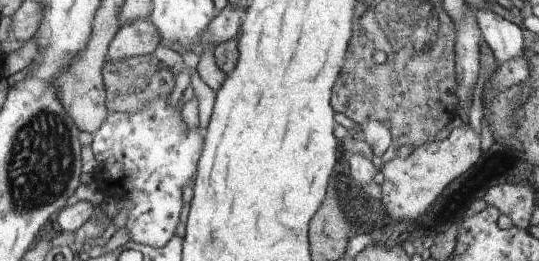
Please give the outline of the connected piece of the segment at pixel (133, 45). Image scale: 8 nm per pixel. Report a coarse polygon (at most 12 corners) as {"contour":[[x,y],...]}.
{"contour":[[149,18],[123,24],[108,60],[151,55],[163,42]]}

